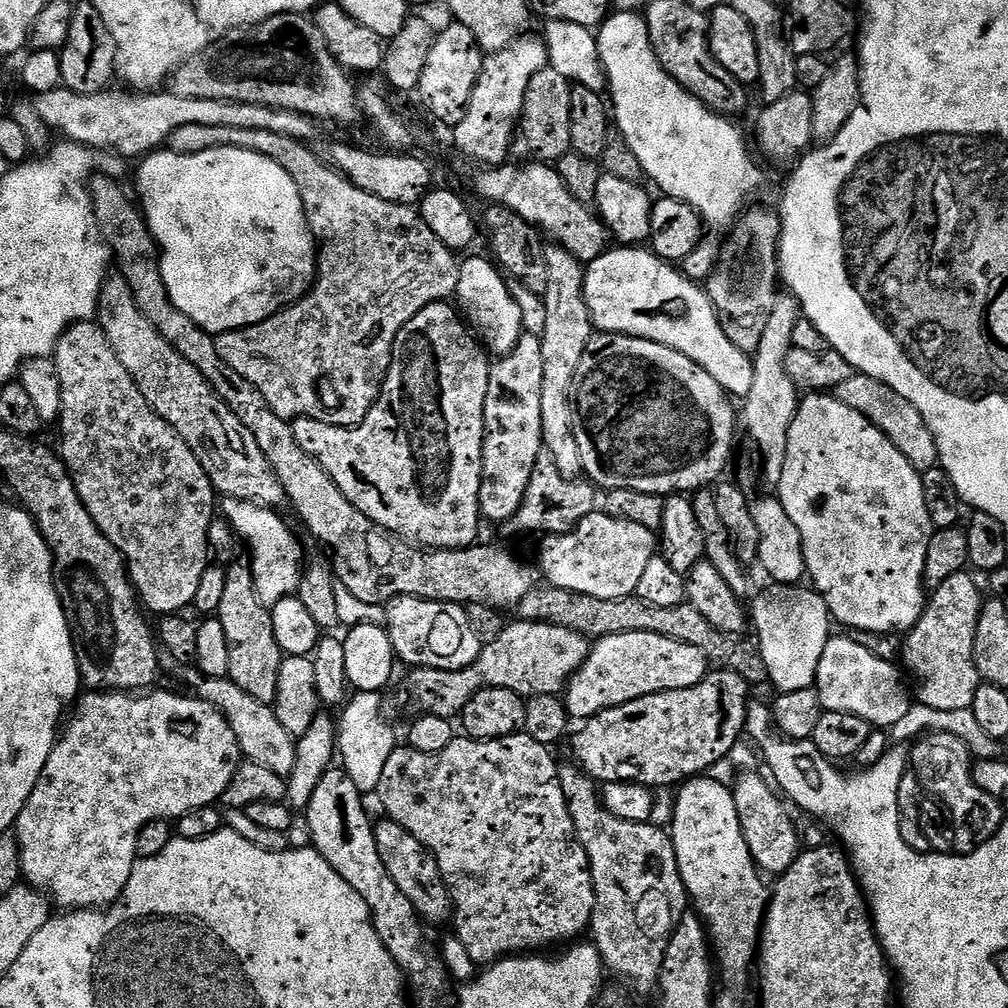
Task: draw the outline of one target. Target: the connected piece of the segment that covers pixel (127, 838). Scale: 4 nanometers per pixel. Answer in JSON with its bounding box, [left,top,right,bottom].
[14,690,242,910]

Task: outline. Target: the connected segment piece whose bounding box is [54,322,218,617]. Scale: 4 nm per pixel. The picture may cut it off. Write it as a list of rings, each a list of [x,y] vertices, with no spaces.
[[[99,323],[71,324],[56,343],[54,359],[61,394],[58,455],[72,477],[78,498],[82,498],[98,530],[124,555],[141,605],[149,613],[156,612],[157,617],[177,614],[192,605],[198,582],[210,567],[207,530],[214,519],[218,493],[190,446],[142,398],[126,366],[118,362],[110,342],[106,342]]]

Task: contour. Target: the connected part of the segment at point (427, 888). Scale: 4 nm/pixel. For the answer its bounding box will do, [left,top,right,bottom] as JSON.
[372,818,452,925]

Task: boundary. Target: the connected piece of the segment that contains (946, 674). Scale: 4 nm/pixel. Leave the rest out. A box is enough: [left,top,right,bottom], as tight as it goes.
[902,571,984,710]

